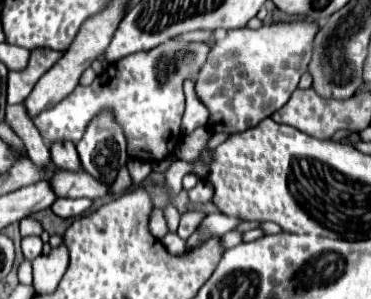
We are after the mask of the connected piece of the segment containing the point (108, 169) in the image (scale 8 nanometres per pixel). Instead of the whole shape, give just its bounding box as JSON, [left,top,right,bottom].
[77,111,129,183]

